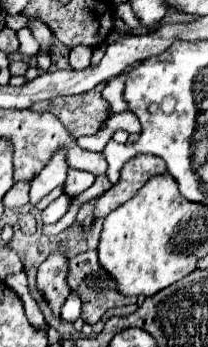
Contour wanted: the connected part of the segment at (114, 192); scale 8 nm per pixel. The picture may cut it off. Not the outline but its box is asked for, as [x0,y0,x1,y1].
[93,155,165,219]

